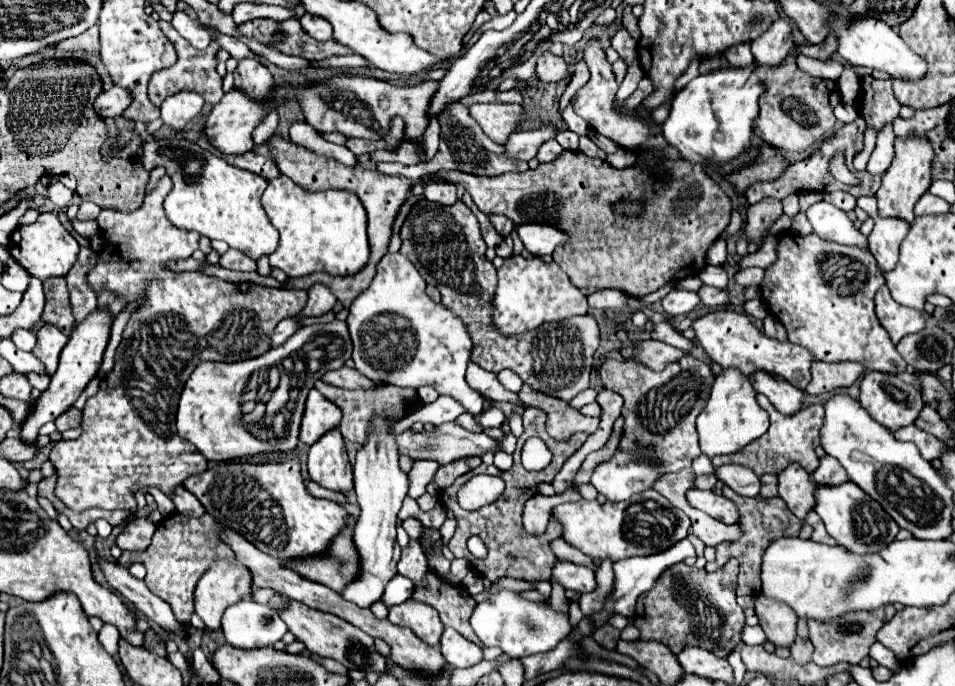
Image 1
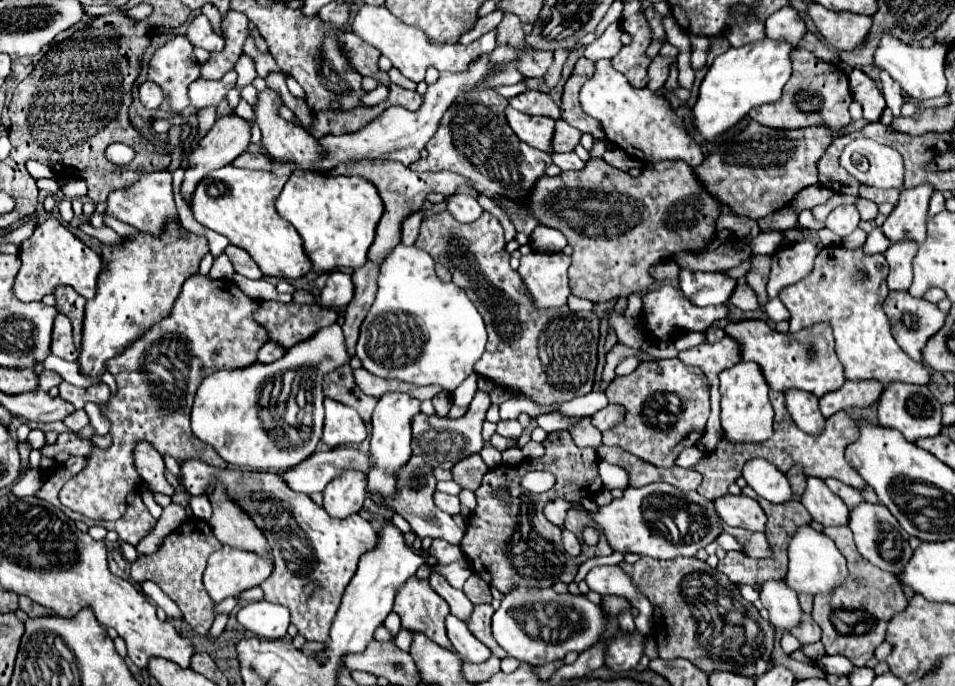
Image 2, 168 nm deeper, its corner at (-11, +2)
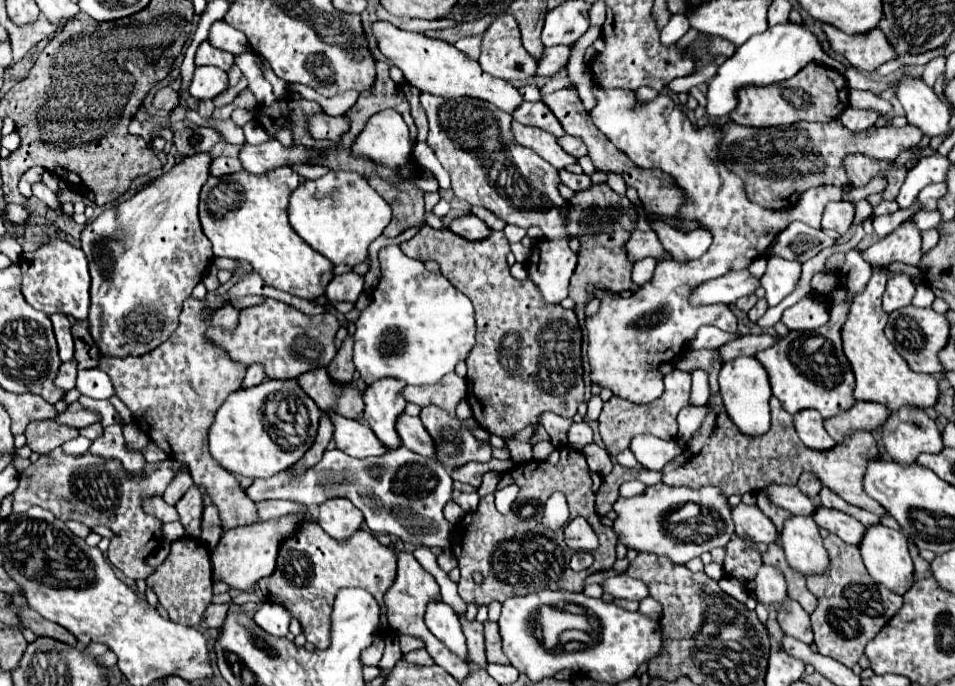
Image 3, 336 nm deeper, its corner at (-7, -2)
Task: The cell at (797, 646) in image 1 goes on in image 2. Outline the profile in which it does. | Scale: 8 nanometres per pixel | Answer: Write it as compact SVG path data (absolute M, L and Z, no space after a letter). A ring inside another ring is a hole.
M803 614L803 620L797 628L791 630L791 634L801 642L801 644L813 644L821 640L821 630L819 626L813 622L813 618L809 614Z

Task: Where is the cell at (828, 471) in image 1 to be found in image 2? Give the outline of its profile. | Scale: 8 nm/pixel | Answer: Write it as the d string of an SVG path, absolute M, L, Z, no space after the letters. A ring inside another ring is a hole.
M827 478L825 484L827 484L827 486L831 488L831 492L835 492L835 494L837 494L849 508L853 508L853 506L857 506L859 502L863 502L861 492L855 490L853 486L847 486L847 484L843 484L843 482L835 480L835 478Z

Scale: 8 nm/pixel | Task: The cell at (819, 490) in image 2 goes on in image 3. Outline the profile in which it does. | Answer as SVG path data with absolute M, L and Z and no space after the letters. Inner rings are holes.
M817 508L817 512L813 514L813 520L817 522L819 528L825 528L831 534L837 534L843 542L853 544L853 546L859 546L859 542L863 540L863 534L867 530L859 520L847 516L839 510L829 510L829 508Z

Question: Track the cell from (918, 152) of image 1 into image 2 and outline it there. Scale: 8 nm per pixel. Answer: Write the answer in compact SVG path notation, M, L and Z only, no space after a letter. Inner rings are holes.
M919 184L915 188L901 188L899 202L893 212L887 216L881 230L889 240L911 238L917 244L925 240L925 224L927 224L927 206L929 198L935 192L931 184Z

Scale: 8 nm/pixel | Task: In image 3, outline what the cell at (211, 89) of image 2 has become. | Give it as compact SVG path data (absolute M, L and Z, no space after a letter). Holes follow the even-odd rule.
M215 66L195 68L189 92L199 100L213 100L227 88L227 74Z

